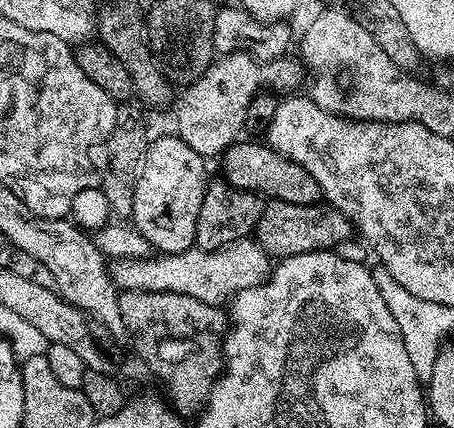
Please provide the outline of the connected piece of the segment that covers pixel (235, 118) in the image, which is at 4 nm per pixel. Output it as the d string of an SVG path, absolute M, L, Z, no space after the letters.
M226 54L217 57L212 65L198 76L198 80L187 83L176 102L175 133L194 152L205 156L223 155L237 141L240 129L245 129L246 108L254 95L262 88L268 92L292 92L302 78L302 70L295 57L281 56L271 62L261 62L251 54Z

